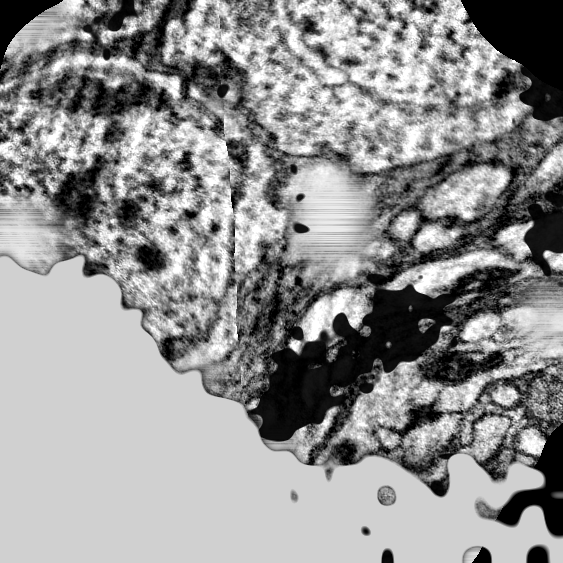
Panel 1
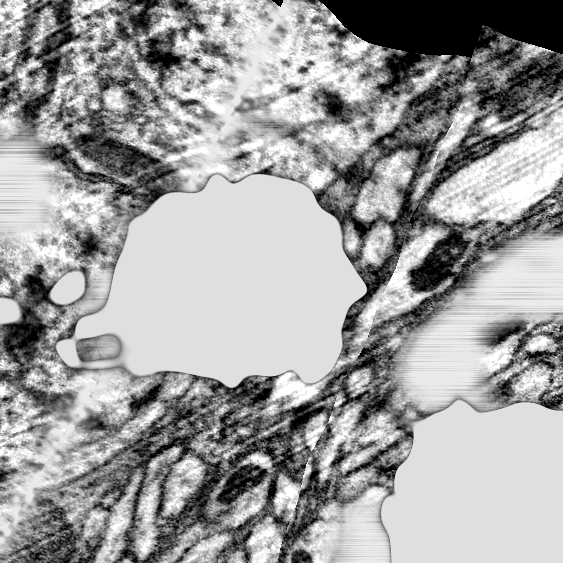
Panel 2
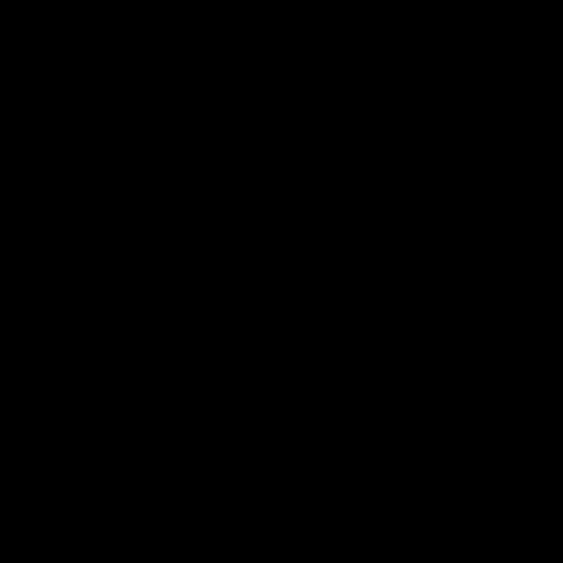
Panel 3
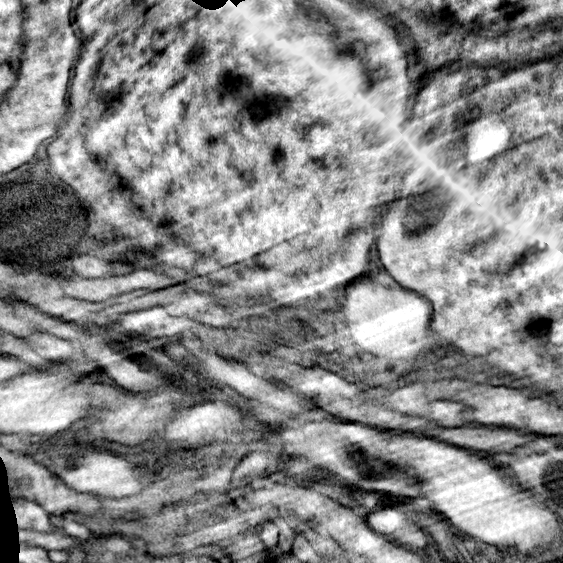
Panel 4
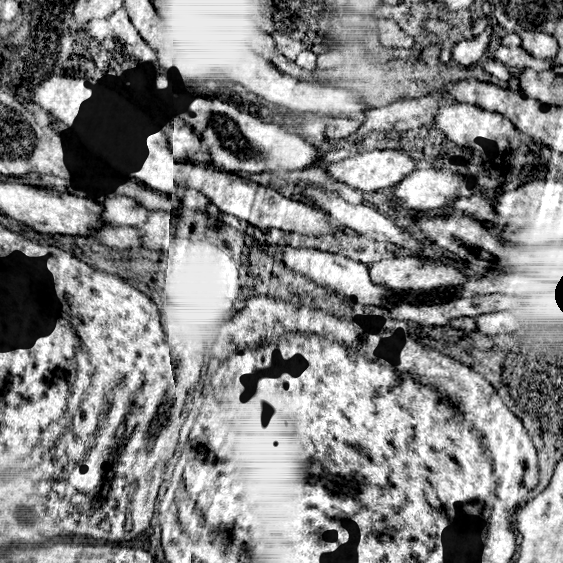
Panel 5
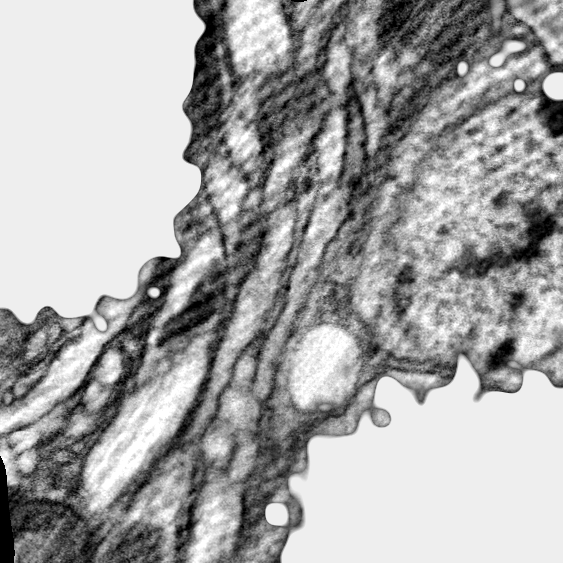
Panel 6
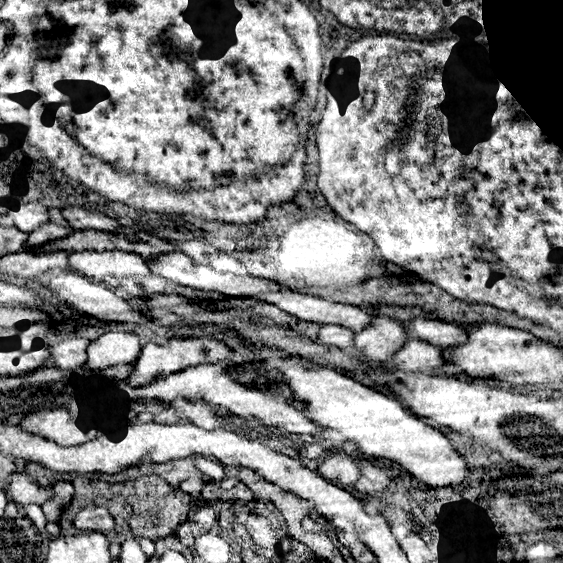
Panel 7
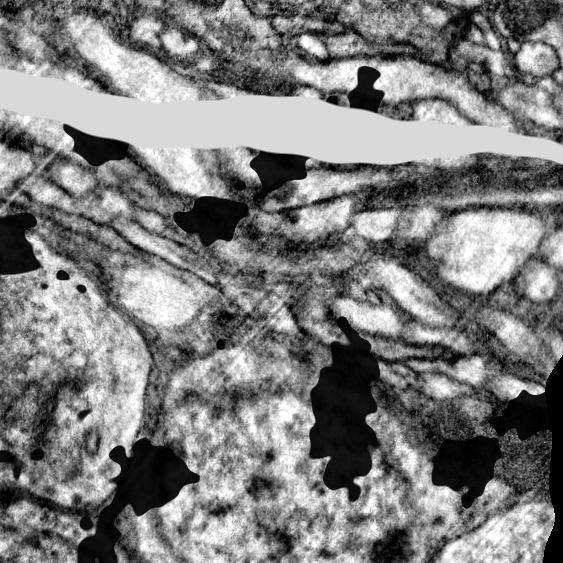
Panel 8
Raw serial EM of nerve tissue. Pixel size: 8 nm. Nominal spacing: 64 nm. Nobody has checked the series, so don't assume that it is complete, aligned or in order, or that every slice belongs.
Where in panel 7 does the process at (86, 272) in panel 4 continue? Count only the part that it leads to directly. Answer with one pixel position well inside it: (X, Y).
(28, 216)

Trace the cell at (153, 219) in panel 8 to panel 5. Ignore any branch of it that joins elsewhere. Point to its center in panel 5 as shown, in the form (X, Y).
(194, 200)

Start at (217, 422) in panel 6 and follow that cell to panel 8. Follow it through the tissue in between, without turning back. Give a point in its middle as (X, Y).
(76, 182)

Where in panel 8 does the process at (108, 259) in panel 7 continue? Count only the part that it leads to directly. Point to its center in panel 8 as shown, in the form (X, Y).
(371, 319)

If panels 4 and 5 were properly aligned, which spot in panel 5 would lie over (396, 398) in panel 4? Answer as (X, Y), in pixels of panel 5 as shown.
(183, 197)

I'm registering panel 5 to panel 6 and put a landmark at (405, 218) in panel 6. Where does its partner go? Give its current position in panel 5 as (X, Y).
(323, 354)

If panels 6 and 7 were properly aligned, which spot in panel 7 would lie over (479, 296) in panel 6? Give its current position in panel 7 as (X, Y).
(237, 105)

